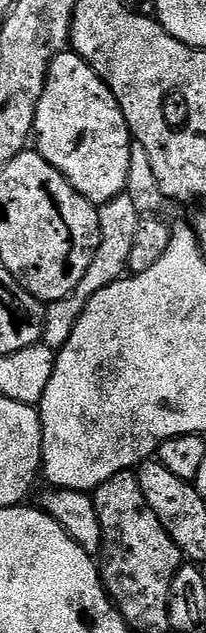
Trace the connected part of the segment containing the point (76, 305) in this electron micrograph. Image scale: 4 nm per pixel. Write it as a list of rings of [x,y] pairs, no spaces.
[[[123,194],[112,198],[107,204],[101,205],[96,212],[96,247],[93,249],[90,265],[84,274],[84,278],[76,286],[76,290],[71,292],[65,300],[51,300],[45,305],[44,315],[46,321],[42,327],[41,343],[46,344],[49,348],[59,349],[63,348],[68,342],[68,338],[72,334],[72,330],[76,326],[76,322],[80,318],[80,314],[86,309],[87,302],[94,297],[100,290],[104,290],[109,284],[114,284],[118,280],[123,279],[124,273],[127,271],[130,263],[130,254],[132,246],[134,245],[134,235],[138,232],[140,227],[138,220],[138,208],[134,205],[134,200],[130,194]]]

